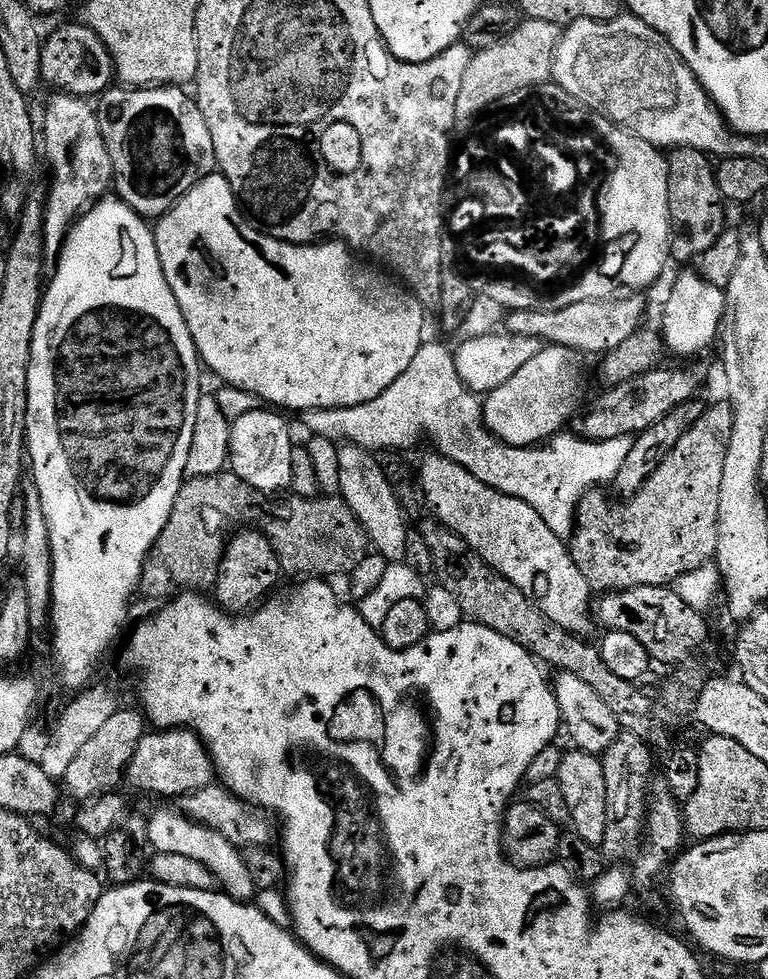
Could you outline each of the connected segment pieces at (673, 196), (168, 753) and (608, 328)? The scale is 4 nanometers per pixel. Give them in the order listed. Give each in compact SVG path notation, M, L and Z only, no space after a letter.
M674 148L667 153L668 162L668 201L670 202L670 218L672 219L672 235L668 241L668 250L673 261L688 266L691 262L699 261L700 257L718 242L718 238L726 231L724 224L724 207L726 201L719 192L718 182L716 181L716 168L713 161L705 156L703 152L693 148Z
M156 730L151 734L145 734L138 742L134 750L132 761L128 764L126 780L134 787L141 788L144 792L153 792L156 796L189 796L191 792L197 792L203 788L209 788L214 782L214 769L212 758L208 755L208 749L200 741L200 737L187 730Z
M615 294L602 300L583 300L562 310L509 311L507 331L513 336L538 338L545 345L557 344L583 354L585 357L603 357L605 352L618 350L626 338L641 331L644 320L644 300L640 294Z

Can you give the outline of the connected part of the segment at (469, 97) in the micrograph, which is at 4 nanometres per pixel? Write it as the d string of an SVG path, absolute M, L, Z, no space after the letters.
M524 18L506 38L502 38L502 42L494 42L494 46L486 46L486 50L481 52L473 52L458 93L457 121L472 120L479 112L502 103L507 96L516 96L527 88L536 90L548 84L552 80L552 67L561 35L559 24Z

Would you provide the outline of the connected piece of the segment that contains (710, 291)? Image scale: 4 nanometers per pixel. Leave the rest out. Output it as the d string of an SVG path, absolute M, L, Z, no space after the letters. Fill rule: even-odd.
M684 270L676 280L668 301L664 304L662 339L667 351L676 356L696 356L712 343L717 343L722 332L726 307L725 289L714 286L696 270ZM692 271L692 272L688 272Z

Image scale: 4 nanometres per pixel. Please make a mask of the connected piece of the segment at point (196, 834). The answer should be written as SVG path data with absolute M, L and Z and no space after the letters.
M164 808L150 816L148 843L156 852L182 854L185 858L200 862L202 866L206 866L206 870L210 870L210 874L214 874L217 885L236 900L251 901L258 891L256 877L245 853L226 838L222 838L222 834L210 830L205 824L194 823L179 810L171 812L170 809Z

